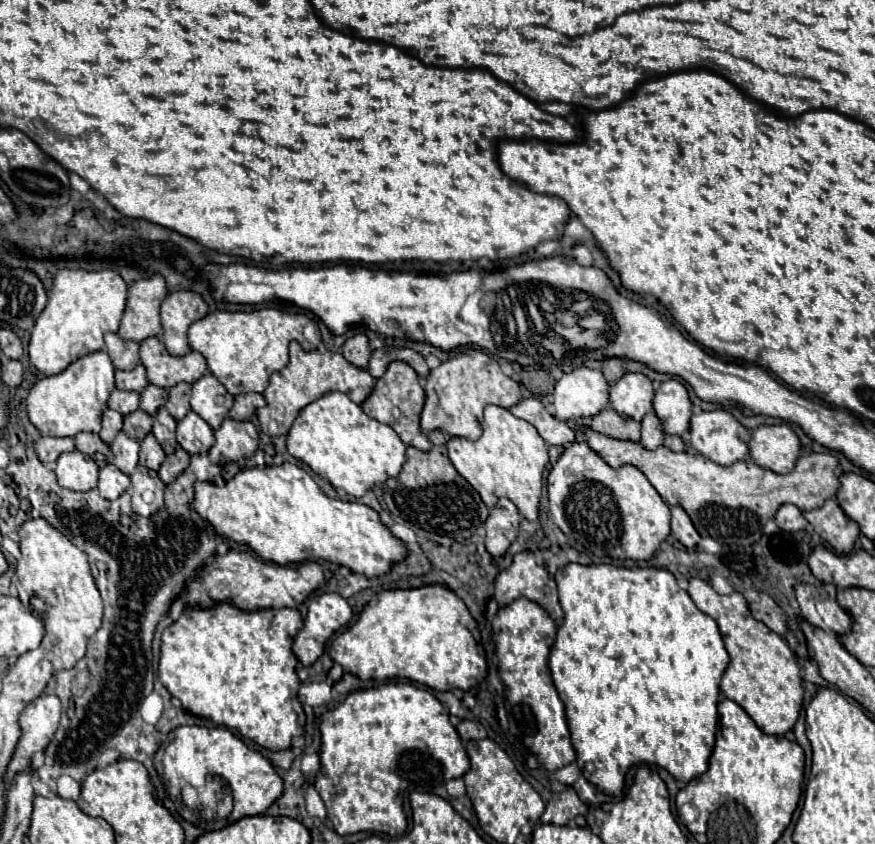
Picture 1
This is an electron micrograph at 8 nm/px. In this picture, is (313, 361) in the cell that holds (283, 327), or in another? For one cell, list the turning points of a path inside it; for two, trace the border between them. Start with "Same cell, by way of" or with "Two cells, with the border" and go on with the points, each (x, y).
Two cells, with the border (263, 393), (268, 386), (271, 374), (283, 370), (290, 362), (290, 343), (293, 340), (299, 342), (303, 350), (306, 351), (313, 351), (320, 347)

